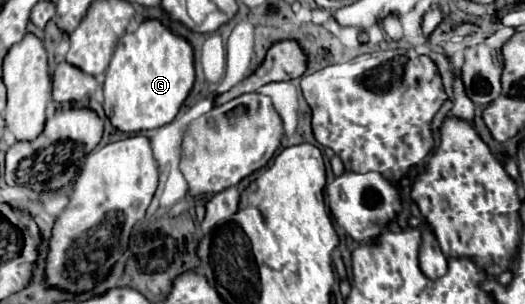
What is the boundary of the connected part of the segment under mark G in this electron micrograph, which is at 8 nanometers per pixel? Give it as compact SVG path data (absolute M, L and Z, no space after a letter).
M145 20L133 34L125 34L111 58L103 84L103 110L121 132L143 132L175 120L195 80L193 48L157 20Z

